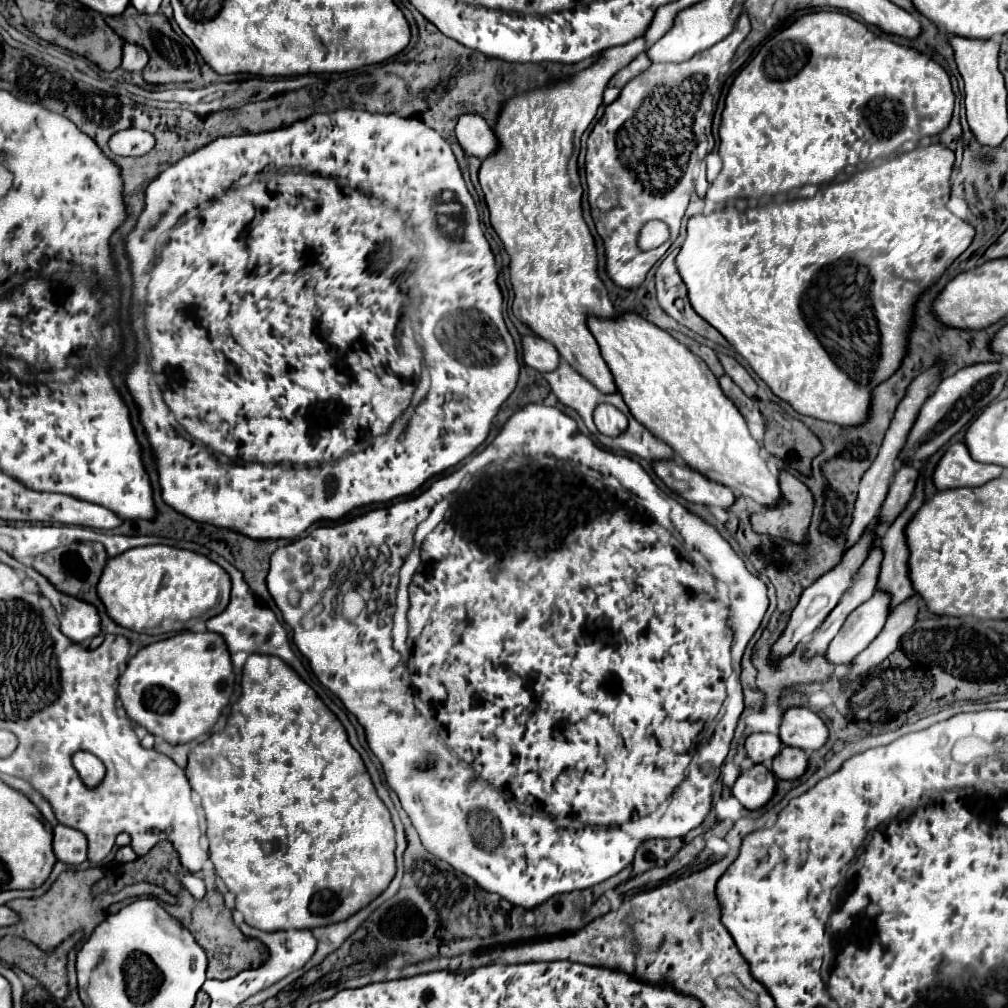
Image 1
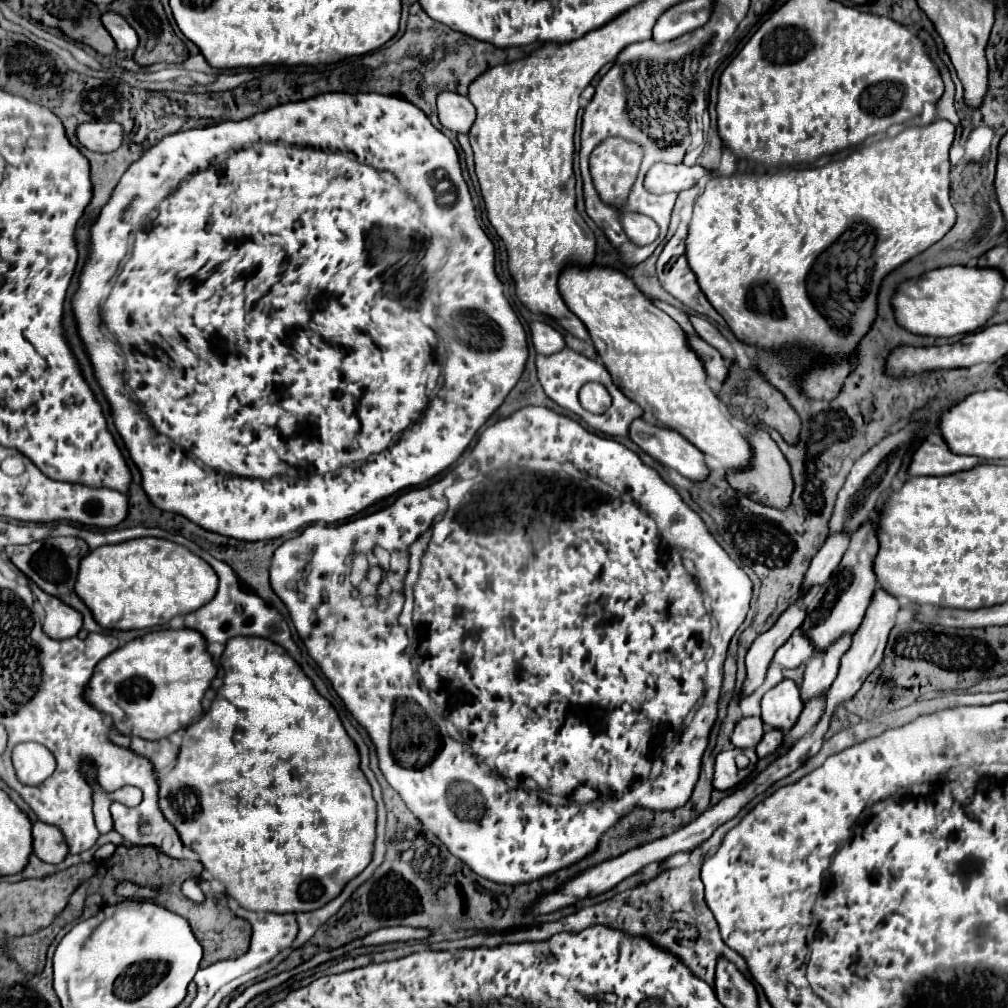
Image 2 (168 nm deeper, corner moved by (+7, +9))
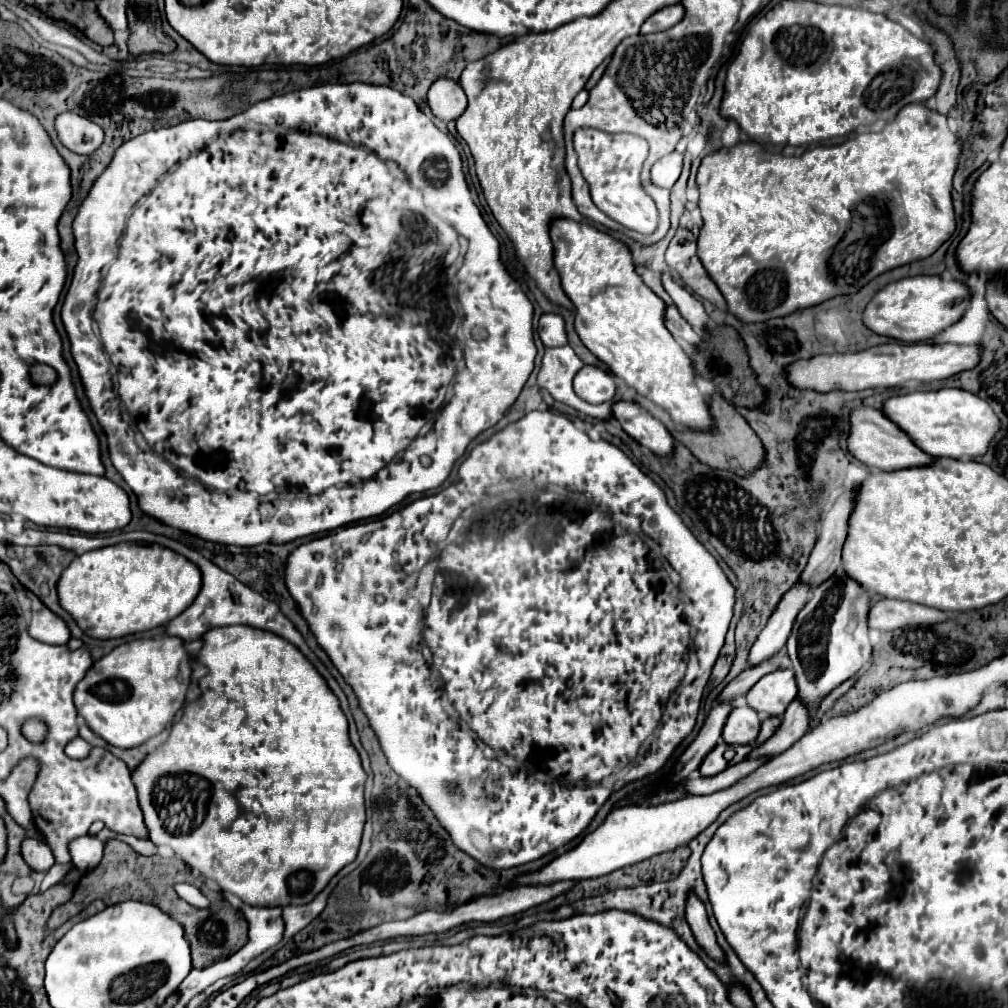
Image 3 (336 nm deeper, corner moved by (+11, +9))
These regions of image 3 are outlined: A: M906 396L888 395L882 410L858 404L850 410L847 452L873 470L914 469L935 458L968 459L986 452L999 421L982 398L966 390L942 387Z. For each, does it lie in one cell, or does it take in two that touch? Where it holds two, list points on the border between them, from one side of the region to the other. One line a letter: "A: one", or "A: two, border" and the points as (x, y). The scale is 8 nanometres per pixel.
A: two, border (881, 410), (916, 445), (934, 459)

